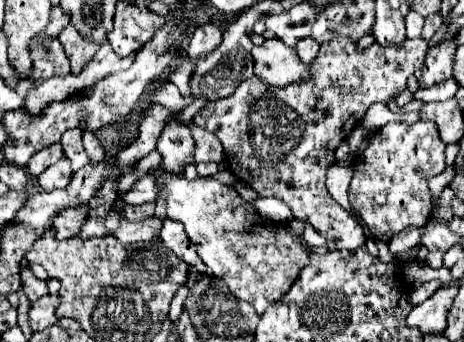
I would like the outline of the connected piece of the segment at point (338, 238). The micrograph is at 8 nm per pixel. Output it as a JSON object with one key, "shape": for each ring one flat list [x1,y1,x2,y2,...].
{"shape":[[334,37,320,45,320,53,312,63,312,75,304,83,294,83,288,87,264,85,258,77,244,81,230,97,210,101,196,117,194,123,212,131,224,145,228,169,262,197,282,199,300,221,308,221,326,241,328,249,358,249,366,243,364,229,352,219,352,215,342,209,326,191,326,169,336,161,334,151,346,139,350,131,364,119,364,113,372,103,388,103,396,93,406,89,406,79,424,65,424,55,428,43,418,39,408,39,402,47,380,47,372,43,368,49,358,49,358,45,348,37]]}

